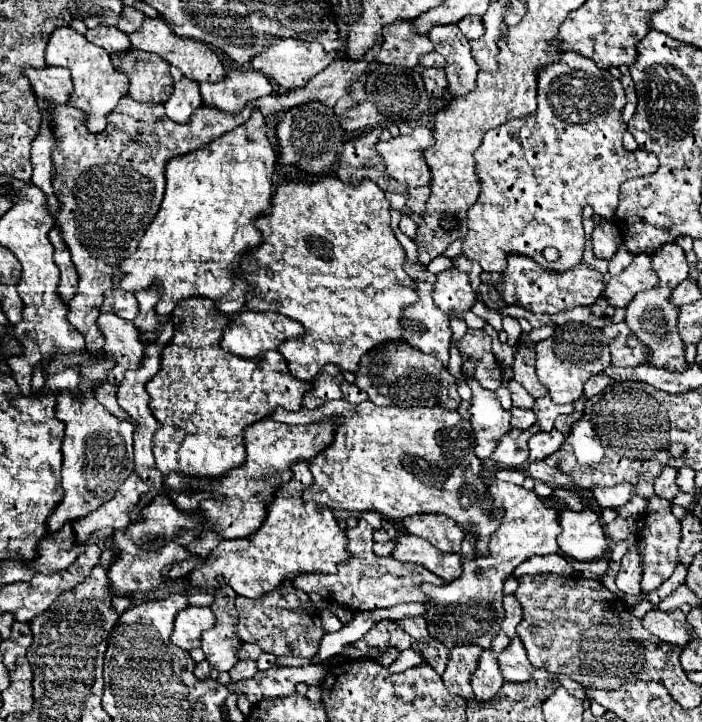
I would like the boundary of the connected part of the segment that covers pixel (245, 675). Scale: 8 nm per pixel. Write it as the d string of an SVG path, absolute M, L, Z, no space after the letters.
M248 659L248 661L238 661L238 665L234 665L234 669L230 669L228 673L230 673L232 682L238 682L254 677L256 671L258 671L256 661L250 661L250 659Z

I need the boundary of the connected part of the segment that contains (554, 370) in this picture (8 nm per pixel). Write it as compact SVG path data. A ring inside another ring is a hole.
M584 323L558 325L550 339L536 343L538 379L558 405L574 403L576 399L580 399L586 379L602 373L608 365L610 365L610 349L606 345L606 335L600 329L584 325ZM574 339L584 339L584 343Z

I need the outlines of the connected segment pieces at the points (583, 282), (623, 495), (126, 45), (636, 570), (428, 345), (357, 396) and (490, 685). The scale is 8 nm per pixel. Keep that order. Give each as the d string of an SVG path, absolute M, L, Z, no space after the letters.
M512 253L508 257L508 267L502 271L502 283L496 285L496 291L502 295L502 301L508 307L516 305L530 313L546 313L546 315L568 311L578 305L592 305L602 295L602 289L604 289L602 273L598 273L594 267L586 263L578 263L576 267L562 273L552 273L550 269L540 267L536 261L520 253Z
M614 485L614 487L590 487L596 503L600 507L620 507L630 501L630 485Z
M100 25L98 29L88 29L88 31L84 33L84 37L86 37L90 43L102 47L102 49L104 49L106 53L110 53L110 55L114 55L114 53L124 53L124 51L132 49L132 45L130 45L130 41L128 41L128 35L122 33L122 31L116 29L116 27Z
M634 545L620 563L620 571L616 573L616 587L626 595L640 597L640 577L642 577L642 565L638 561L638 547Z
M414 283L412 289L418 293L418 301L402 311L402 339L412 347L418 347L422 353L434 355L448 365L452 339L448 315L434 305L430 283Z
M342 383L342 393L344 393L344 399L348 399L350 403L362 403L362 401L366 401L368 397L366 397L366 393L362 393L354 383Z
M506 639L498 641L502 643L492 643L492 647L480 655L478 667L472 675L472 687L478 701L490 701L490 697L494 697L494 693L498 693L498 689L504 683L498 665L498 653L508 645L508 641Z

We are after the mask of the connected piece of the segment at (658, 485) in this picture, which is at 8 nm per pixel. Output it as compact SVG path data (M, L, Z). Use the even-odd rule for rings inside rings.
M666 465L666 469L662 469L658 479L654 481L654 491L658 497L672 501L680 493L678 485L676 485L676 473L678 473L678 469L670 467L670 465Z

